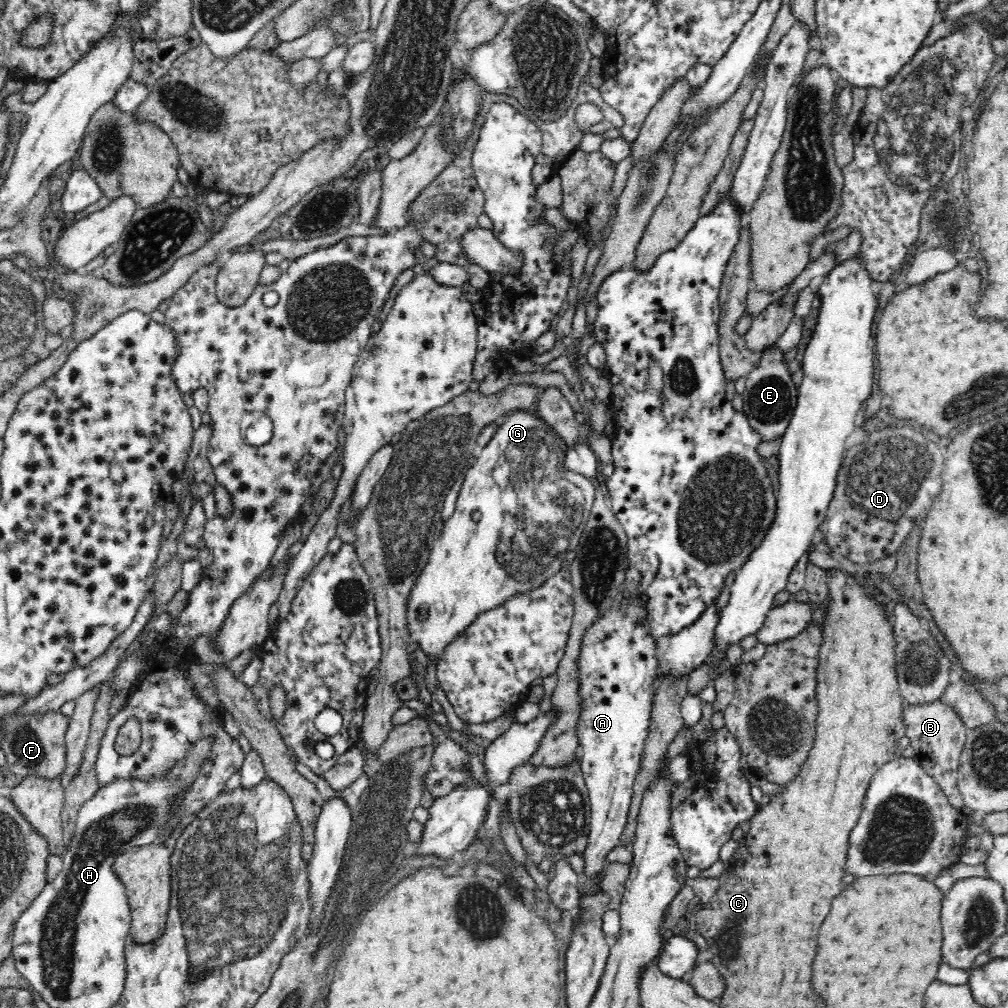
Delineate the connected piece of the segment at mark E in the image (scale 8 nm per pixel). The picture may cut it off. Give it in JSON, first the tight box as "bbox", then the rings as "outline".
{"bbox":[743,347,798,442],"outline":[[[768,347],[762,362],[747,374],[743,397],[743,411],[752,429],[763,436],[763,442],[782,438],[792,418],[798,391],[785,361],[785,354],[777,348]]]}

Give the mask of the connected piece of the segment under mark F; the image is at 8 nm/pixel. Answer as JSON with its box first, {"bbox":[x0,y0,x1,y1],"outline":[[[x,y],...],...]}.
{"bbox":[1,710,69,781],"outline":[[[60,710],[42,716],[16,715],[7,722],[6,734],[1,749],[7,760],[6,769],[18,778],[36,776],[45,781],[63,780],[67,769],[67,746],[65,734],[69,717]]]}

